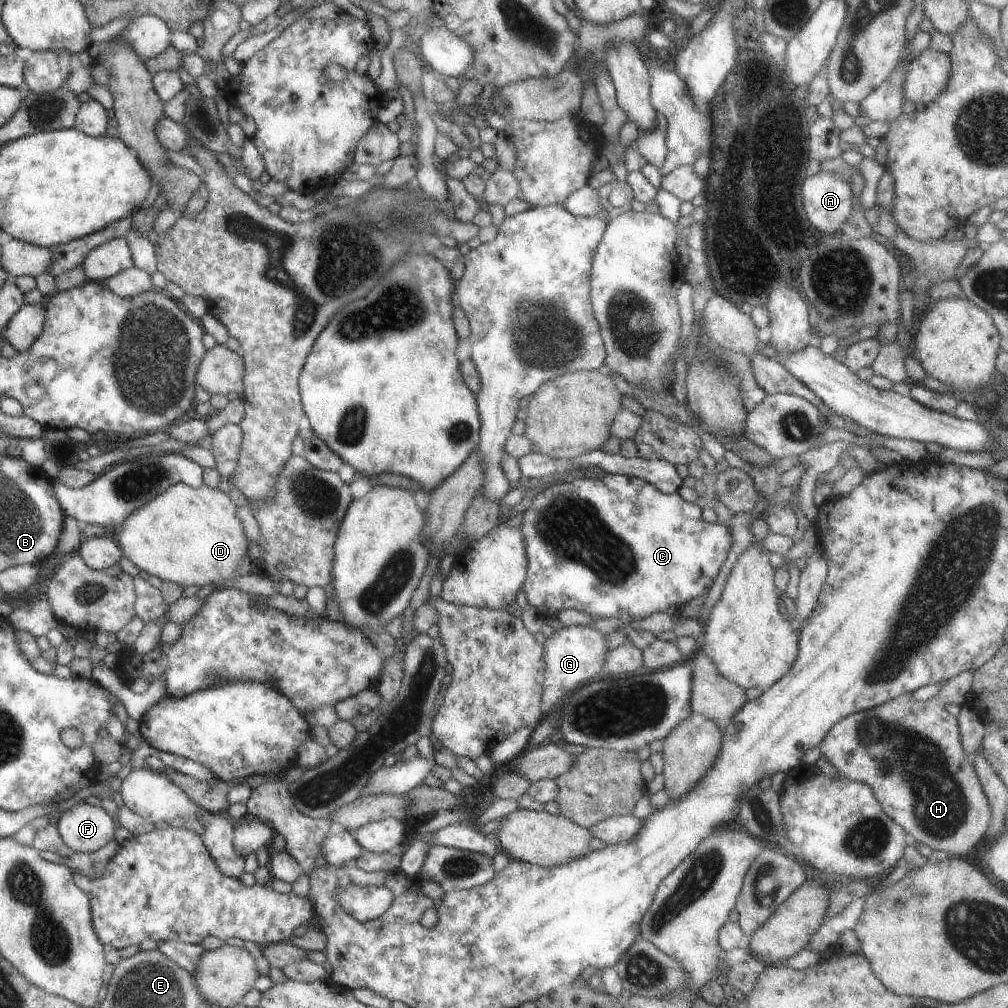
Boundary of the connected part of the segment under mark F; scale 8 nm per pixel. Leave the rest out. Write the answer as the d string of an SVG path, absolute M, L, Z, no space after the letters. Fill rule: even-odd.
M80 803L74 809L65 812L56 822L56 828L64 844L74 853L93 853L114 841L114 830L119 825L116 817L108 814L102 807Z

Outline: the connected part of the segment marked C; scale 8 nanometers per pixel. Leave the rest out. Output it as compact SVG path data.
M606 473L599 479L589 479L581 477L571 482L552 483L542 489L530 503L530 506L523 513L521 531L524 535L525 555L527 558L527 577L522 590L527 596L530 606L536 608L537 614L544 619L556 617L562 609L576 609L590 613L597 618L618 618L619 616L629 618L646 618L655 612L664 611L668 606L685 606L695 596L706 595L707 588L712 586L718 576L722 564L728 556L732 539L728 528L719 524L706 523L702 521L702 508L692 502L682 499L678 492L663 493L655 486L646 482L643 478L631 477L628 475Z

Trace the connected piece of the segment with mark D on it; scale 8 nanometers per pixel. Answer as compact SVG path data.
M184 483L173 484L168 490L161 492L148 504L133 511L130 516L114 529L114 540L128 560L139 569L150 575L158 576L181 587L198 586L202 588L210 582L222 586L228 581L239 577L238 565L248 554L250 540L244 533L242 522L236 514L237 506L232 499L218 488L206 484L192 488Z

